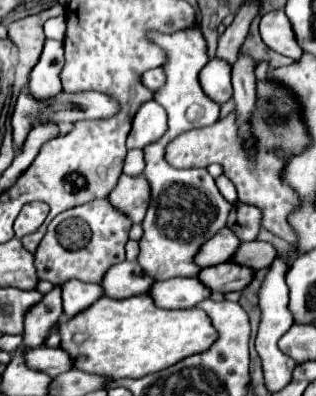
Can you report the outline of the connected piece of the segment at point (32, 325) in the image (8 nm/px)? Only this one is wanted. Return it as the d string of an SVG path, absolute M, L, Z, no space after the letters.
M54 287L50 293L26 313L24 321L24 347L40 347L48 335L48 331L58 323L58 317L62 315L62 297L60 297L60 287Z

